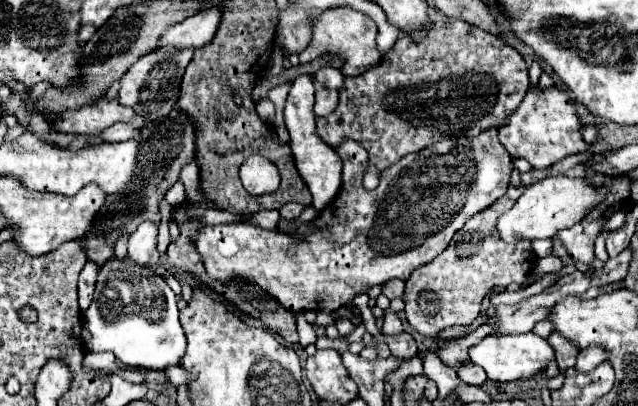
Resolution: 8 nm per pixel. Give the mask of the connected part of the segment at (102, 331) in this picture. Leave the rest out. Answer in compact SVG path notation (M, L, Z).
M110 258L100 268L94 302L84 312L84 328L92 334L84 342L88 352L112 352L116 360L132 368L166 370L178 366L186 352L176 296L170 286L150 268L118 258Z

